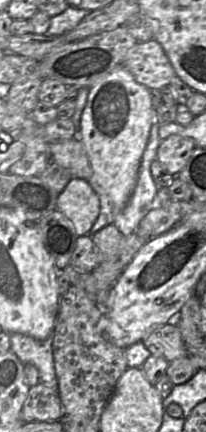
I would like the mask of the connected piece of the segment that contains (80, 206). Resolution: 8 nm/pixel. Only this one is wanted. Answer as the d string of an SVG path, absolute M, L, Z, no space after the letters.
M73 177L59 194L57 209L72 222L78 237L86 236L100 214L100 200L88 181Z

